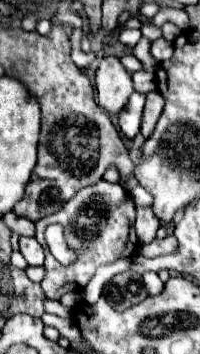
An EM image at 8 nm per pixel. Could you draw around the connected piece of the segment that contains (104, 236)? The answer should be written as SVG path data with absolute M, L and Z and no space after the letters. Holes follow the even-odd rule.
M101 179L97 185L81 189L73 201L65 203L59 213L53 213L51 217L43 217L37 221L37 233L35 239L43 245L45 249L45 279L41 281L41 287L47 295L47 299L61 299L61 295L69 291L79 291L97 271L101 263L113 263L121 257L127 257L127 247L129 247L129 235L131 227L135 223L135 205L129 197L129 193L117 185L117 183L107 183ZM51 223L61 223L65 227L65 237L71 249L77 249L79 261L71 267L63 267L57 259L53 259L47 243L45 243L45 229Z

